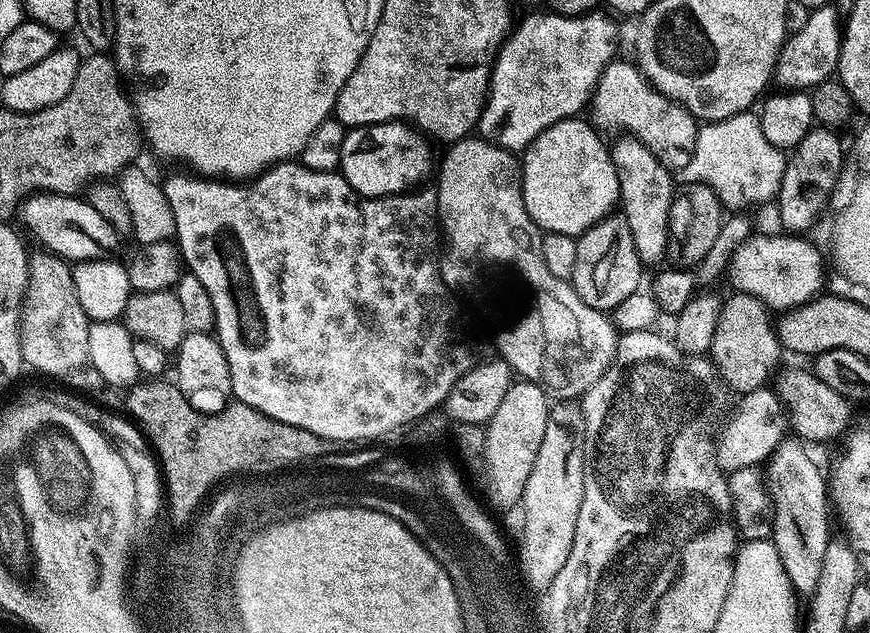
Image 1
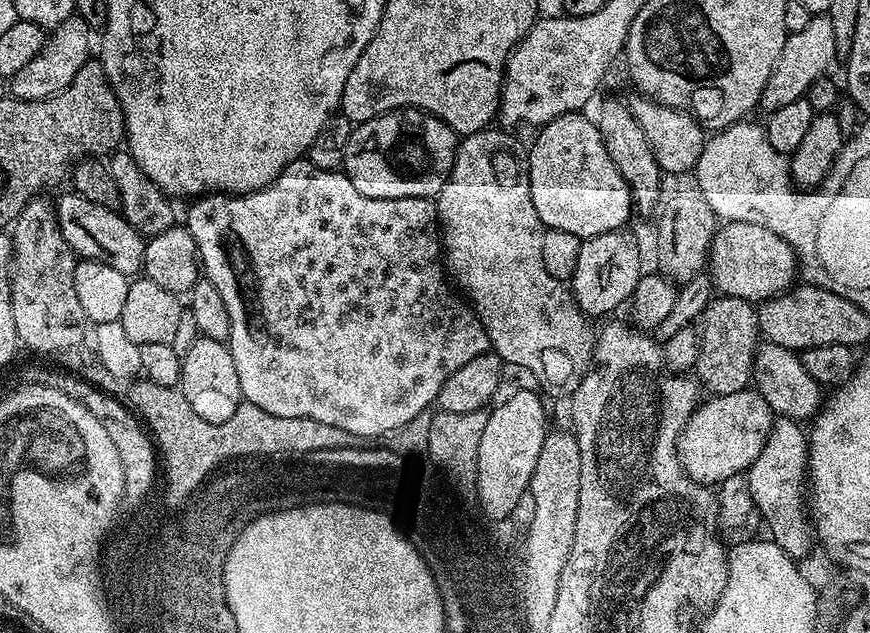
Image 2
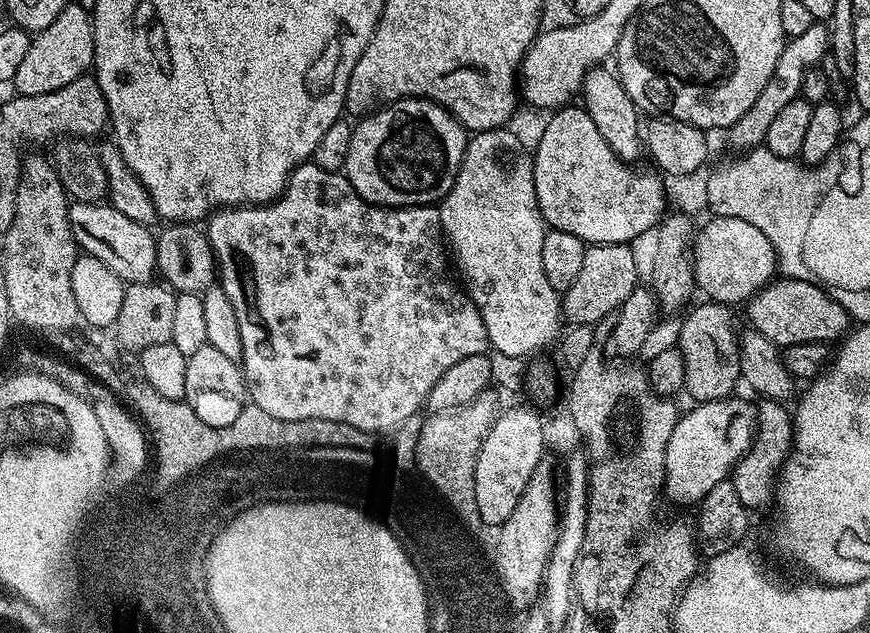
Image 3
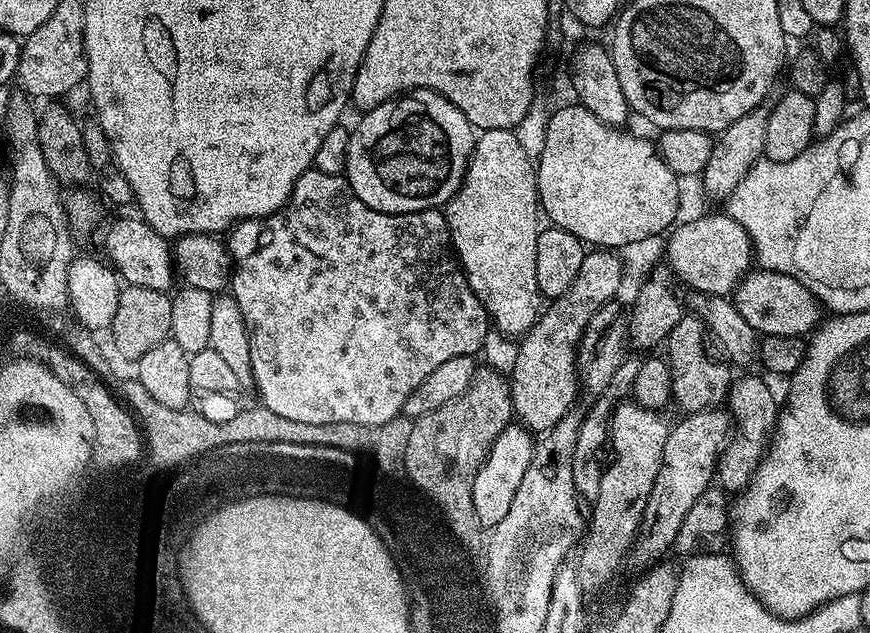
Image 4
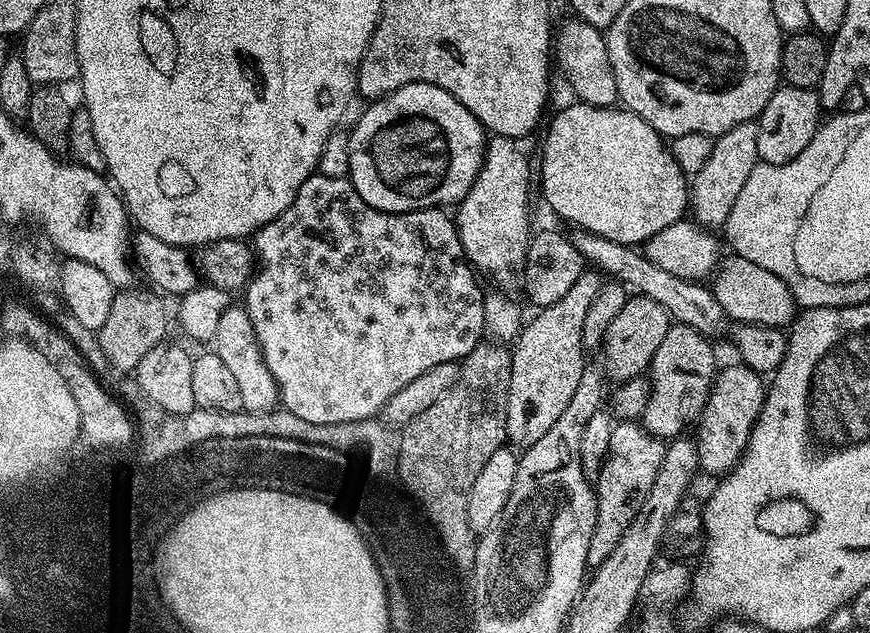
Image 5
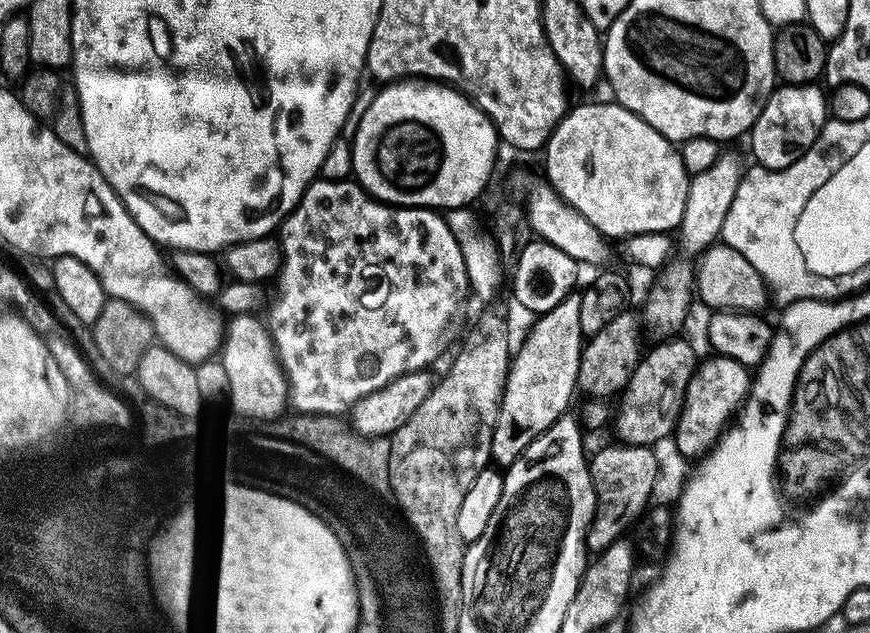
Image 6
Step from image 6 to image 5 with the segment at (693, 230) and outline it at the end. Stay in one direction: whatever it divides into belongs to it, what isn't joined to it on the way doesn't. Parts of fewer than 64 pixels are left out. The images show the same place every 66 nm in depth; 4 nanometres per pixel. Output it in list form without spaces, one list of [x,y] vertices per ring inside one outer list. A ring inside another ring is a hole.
[[[755,123],[739,124],[715,137],[709,160],[690,180],[691,219],[709,230],[723,229],[730,218],[730,210],[734,210],[734,202],[738,202],[738,193],[742,186],[746,186],[746,178],[750,178],[758,163],[761,163],[761,159]]]

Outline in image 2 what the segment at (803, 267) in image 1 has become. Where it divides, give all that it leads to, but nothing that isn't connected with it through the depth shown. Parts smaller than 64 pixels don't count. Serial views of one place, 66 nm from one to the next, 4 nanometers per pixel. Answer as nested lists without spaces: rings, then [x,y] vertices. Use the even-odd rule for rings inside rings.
[[[734,222],[717,227],[716,235],[712,237],[712,248],[708,252],[706,271],[712,276],[713,286],[719,295],[763,302],[793,287],[795,280],[792,279],[798,276],[798,261],[796,252],[785,240],[778,238],[774,230],[766,230],[766,226],[750,222]]]

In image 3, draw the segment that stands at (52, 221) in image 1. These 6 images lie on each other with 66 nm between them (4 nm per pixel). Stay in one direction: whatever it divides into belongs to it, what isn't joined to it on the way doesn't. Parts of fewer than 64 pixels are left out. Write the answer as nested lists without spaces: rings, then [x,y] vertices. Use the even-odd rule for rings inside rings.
[[[73,203],[68,209],[70,230],[76,239],[77,249],[81,253],[98,258],[98,262],[106,262],[114,274],[129,284],[150,284],[157,279],[156,269],[156,239],[153,229],[147,224],[139,224],[126,218],[119,210],[114,210],[111,204]]]

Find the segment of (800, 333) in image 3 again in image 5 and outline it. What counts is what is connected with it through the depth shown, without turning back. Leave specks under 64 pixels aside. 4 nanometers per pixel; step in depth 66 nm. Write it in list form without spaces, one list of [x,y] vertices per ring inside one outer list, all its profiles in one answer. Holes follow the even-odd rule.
[[[733,255],[731,259],[725,259],[719,265],[710,284],[714,298],[718,298],[718,306],[726,310],[729,321],[736,324],[761,324],[781,330],[787,329],[798,315],[798,305],[794,294],[790,294],[786,282],[782,282],[782,278],[770,274],[770,270],[762,270],[762,266],[746,258]]]

